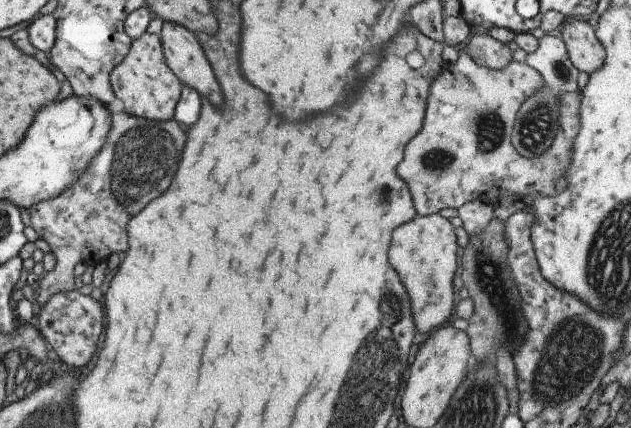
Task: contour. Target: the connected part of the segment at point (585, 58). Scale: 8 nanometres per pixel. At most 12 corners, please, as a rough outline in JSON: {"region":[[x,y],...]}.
{"region":[[566,16],[557,34],[571,64],[593,74],[605,50],[587,20]]}

